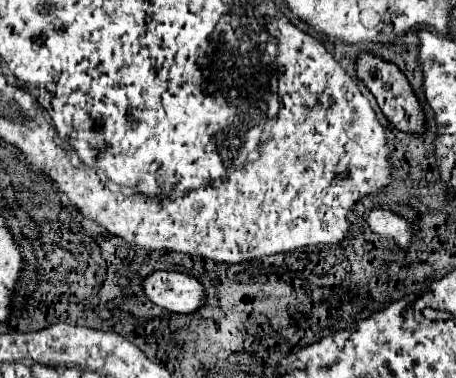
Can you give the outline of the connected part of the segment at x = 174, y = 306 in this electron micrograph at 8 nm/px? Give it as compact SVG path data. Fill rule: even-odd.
M156 271L144 279L146 297L172 313L194 313L206 303L206 287L186 273Z

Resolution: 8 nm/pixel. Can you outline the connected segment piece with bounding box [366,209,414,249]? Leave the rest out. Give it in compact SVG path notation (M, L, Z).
M372 209L366 215L366 221L374 233L394 239L396 245L400 245L400 249L410 247L412 237L414 237L412 225L404 217L400 217L398 213L384 211L384 209Z

